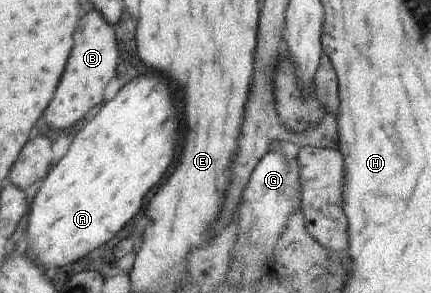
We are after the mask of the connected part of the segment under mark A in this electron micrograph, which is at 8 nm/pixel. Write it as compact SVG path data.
M140 75L125 83L112 100L100 106L97 114L73 134L67 153L43 179L33 198L23 237L28 257L52 274L55 269L73 264L91 254L95 248L107 244L131 222L131 218L139 212L139 200L143 200L169 170L179 142L179 136L173 134L177 122L179 116L169 84L161 76Z

